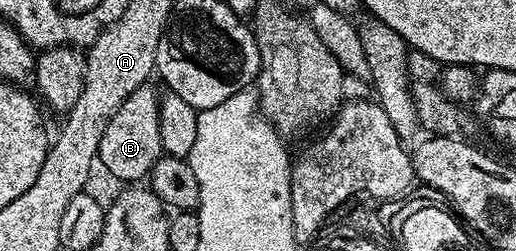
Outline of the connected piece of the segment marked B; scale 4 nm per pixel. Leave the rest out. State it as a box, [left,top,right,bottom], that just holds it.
[98,85,165,185]

